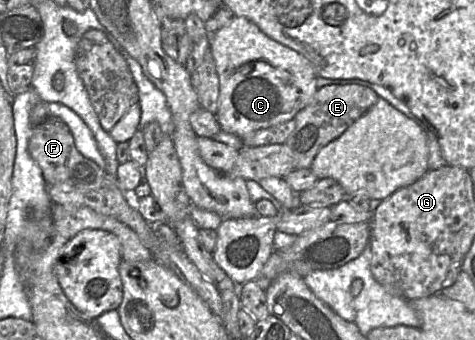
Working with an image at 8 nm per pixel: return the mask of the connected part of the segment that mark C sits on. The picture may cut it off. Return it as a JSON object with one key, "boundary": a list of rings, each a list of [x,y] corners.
{"boundary":[[[236,16],[226,26],[211,35],[210,50],[219,78],[219,108],[216,118],[221,129],[242,138],[249,132],[274,126],[290,119],[307,106],[318,90],[317,74],[303,55],[263,33],[250,20]]]}

